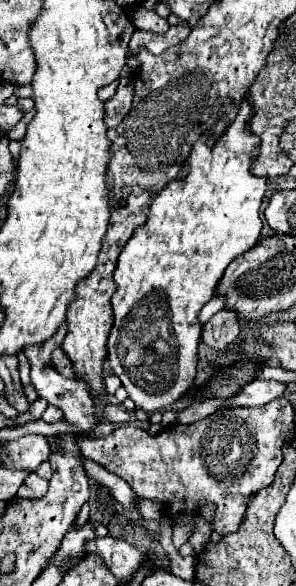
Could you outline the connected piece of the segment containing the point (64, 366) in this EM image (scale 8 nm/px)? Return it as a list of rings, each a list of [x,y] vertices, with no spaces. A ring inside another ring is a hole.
[[[55,348],[55,352],[51,354],[51,364],[53,364],[59,372],[63,372],[63,376],[67,376],[67,378],[75,378],[73,364],[69,362],[69,356],[63,354],[61,348]]]

